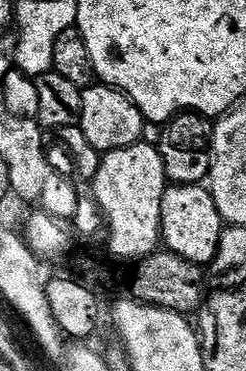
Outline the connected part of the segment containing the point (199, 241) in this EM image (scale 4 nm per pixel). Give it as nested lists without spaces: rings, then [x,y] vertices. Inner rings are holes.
[[[192,182],[170,184],[161,191],[158,203],[160,238],[174,254],[179,254],[186,262],[206,266],[220,251],[221,234],[224,223],[209,189],[205,185]]]

